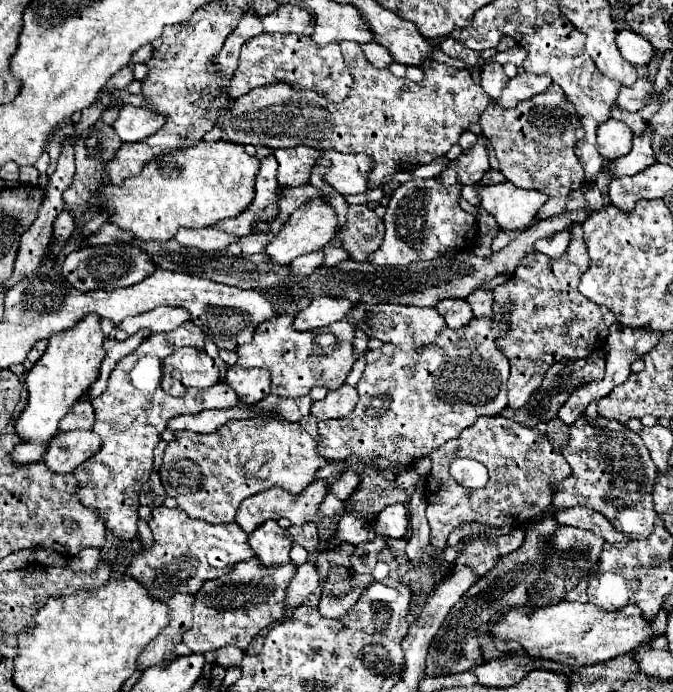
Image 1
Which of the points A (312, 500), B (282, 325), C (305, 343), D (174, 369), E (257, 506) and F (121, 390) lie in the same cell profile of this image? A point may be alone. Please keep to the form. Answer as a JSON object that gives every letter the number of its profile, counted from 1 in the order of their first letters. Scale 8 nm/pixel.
{"A":1,"B":2,"C":2,"D":3,"E":1,"F":4}

